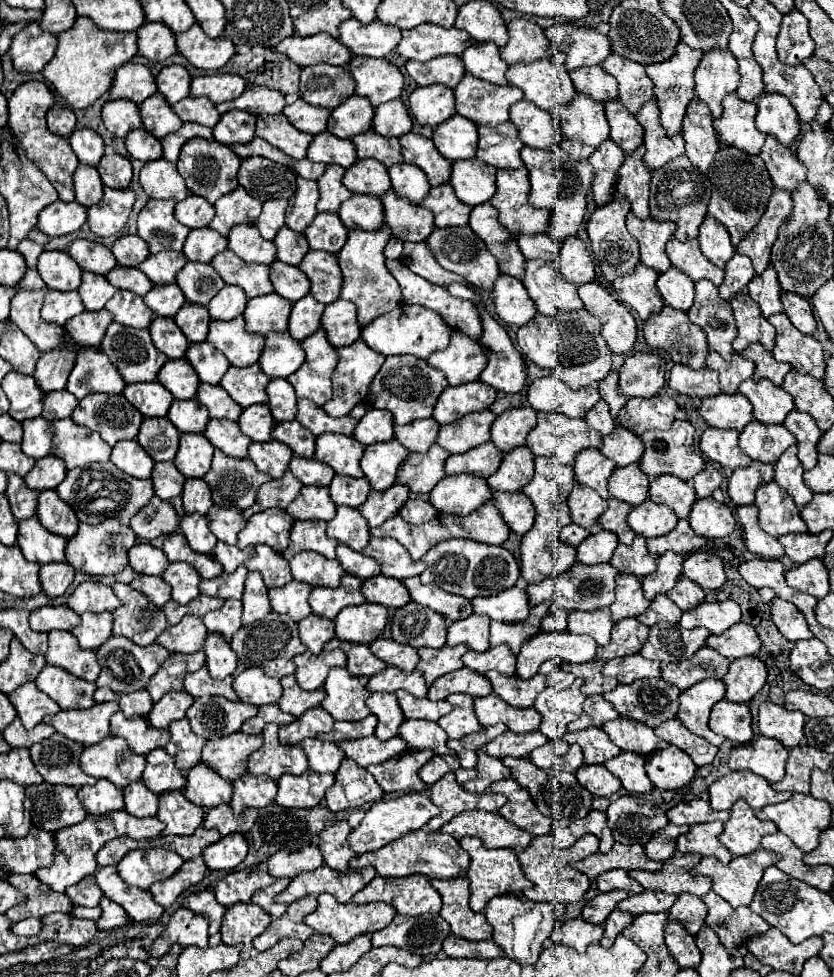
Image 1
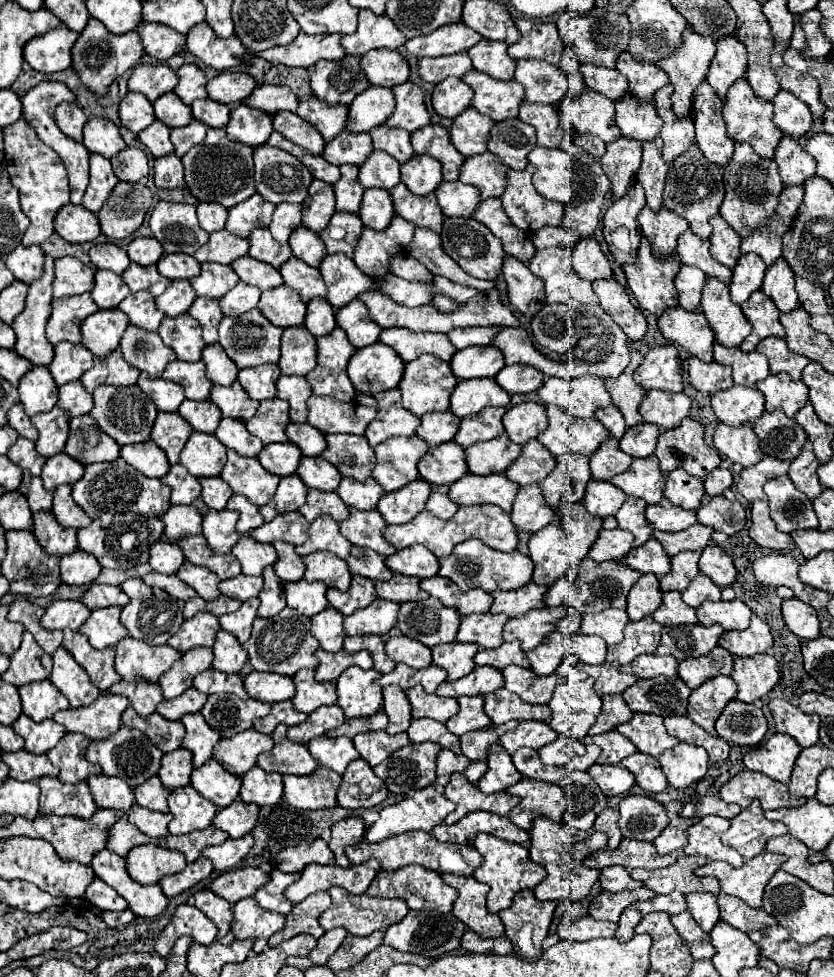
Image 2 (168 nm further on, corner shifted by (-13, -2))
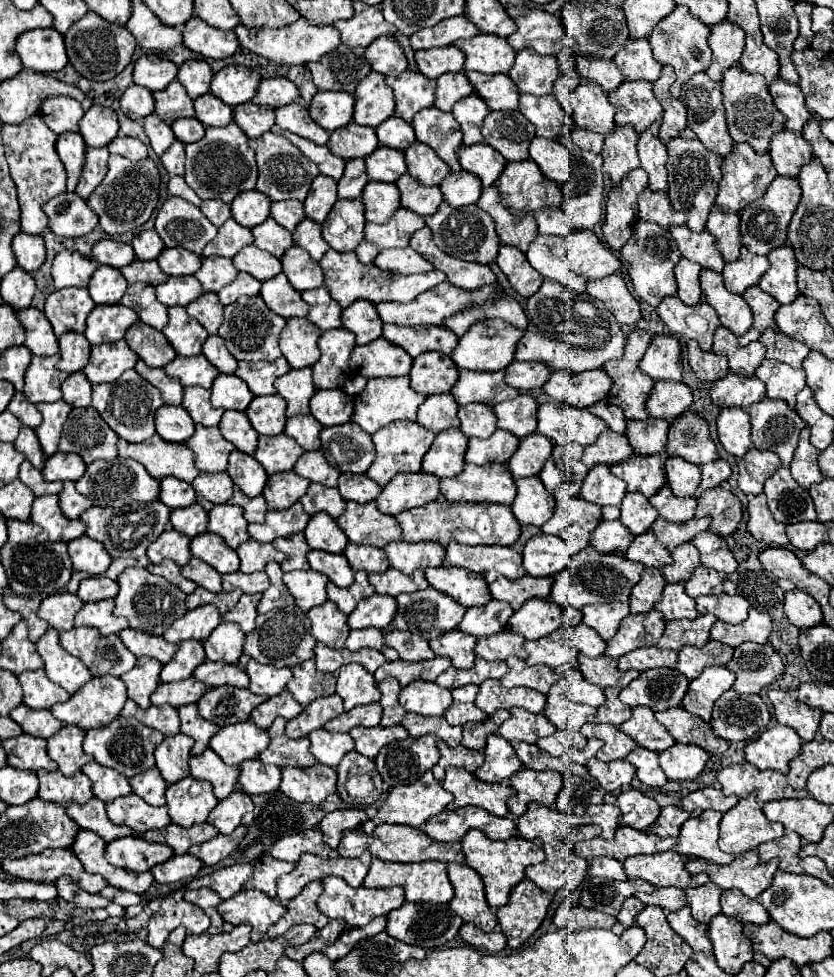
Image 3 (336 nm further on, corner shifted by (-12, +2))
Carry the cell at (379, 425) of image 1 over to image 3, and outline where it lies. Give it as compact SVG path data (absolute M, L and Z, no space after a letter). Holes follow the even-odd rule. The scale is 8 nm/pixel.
M385 377L385 379L369 379L363 393L359 393L355 397L355 413L351 415L351 421L357 423L363 431L367 433L375 433L381 427L393 423L393 421L415 421L417 419L417 409L419 405L425 401L423 393L415 393L415 389L411 389L411 381L409 377Z

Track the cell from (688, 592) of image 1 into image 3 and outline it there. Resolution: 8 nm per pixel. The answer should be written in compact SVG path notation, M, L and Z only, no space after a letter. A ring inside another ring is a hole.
M699 565L693 577L685 581L685 593L693 599L699 595L719 595L723 593L723 577L715 569Z

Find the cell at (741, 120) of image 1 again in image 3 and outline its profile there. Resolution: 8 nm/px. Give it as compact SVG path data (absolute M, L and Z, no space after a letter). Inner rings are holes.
M735 65L727 69L723 75L723 107L727 115L727 129L735 143L749 143L755 153L767 153L771 135L783 129L783 115L773 105L773 99L767 89L765 77L759 77L757 73L747 73L741 69L741 65Z

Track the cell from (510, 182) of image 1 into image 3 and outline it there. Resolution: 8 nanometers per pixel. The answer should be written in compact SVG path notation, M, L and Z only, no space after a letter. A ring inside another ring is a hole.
M531 159L507 163L499 177L499 191L503 193L503 203L515 213L535 213L541 207L561 205L559 185L543 177L541 169L537 169Z

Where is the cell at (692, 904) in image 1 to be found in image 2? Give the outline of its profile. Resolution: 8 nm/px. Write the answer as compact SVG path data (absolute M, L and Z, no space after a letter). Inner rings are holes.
M692 893L686 895L688 901L688 911L696 919L696 923L710 933L712 927L718 923L718 905L716 905L716 895L710 893Z

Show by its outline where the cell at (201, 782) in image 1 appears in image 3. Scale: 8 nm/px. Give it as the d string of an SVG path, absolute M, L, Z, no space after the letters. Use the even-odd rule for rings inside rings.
M209 747L199 757L191 757L189 767L195 779L205 779L213 785L217 799L225 799L227 795L231 795L239 779L239 767L223 763L223 759Z

